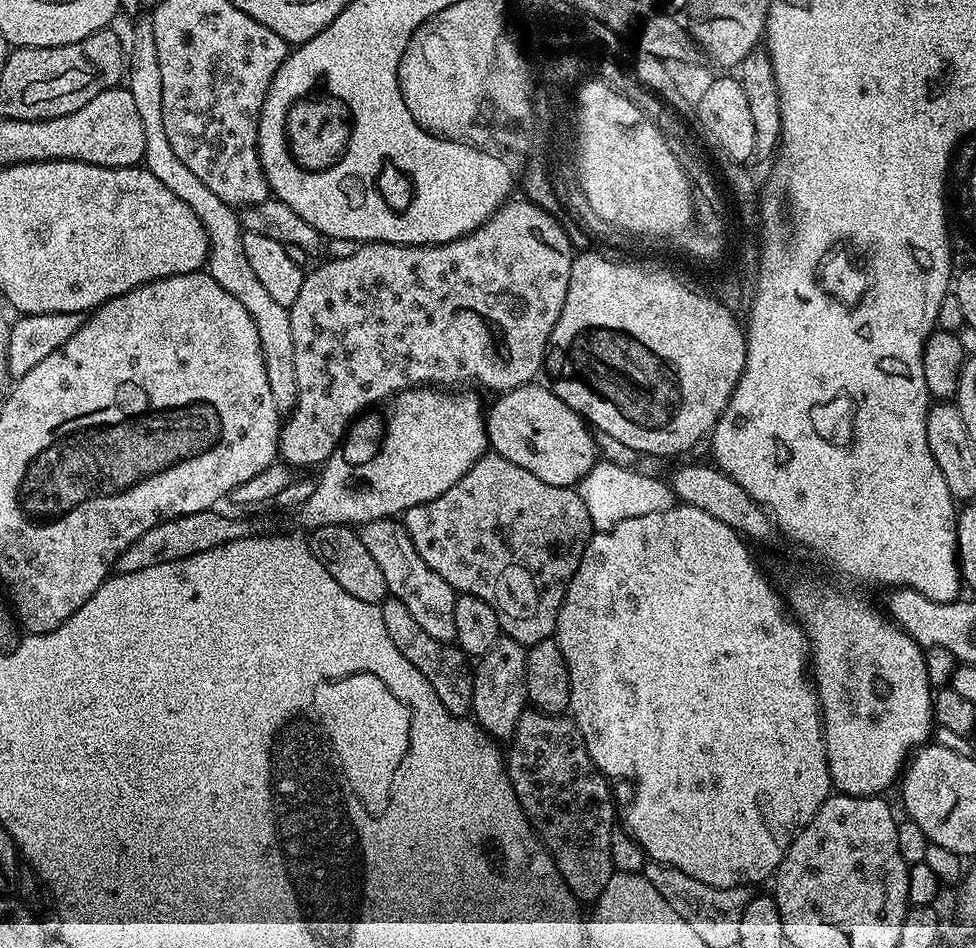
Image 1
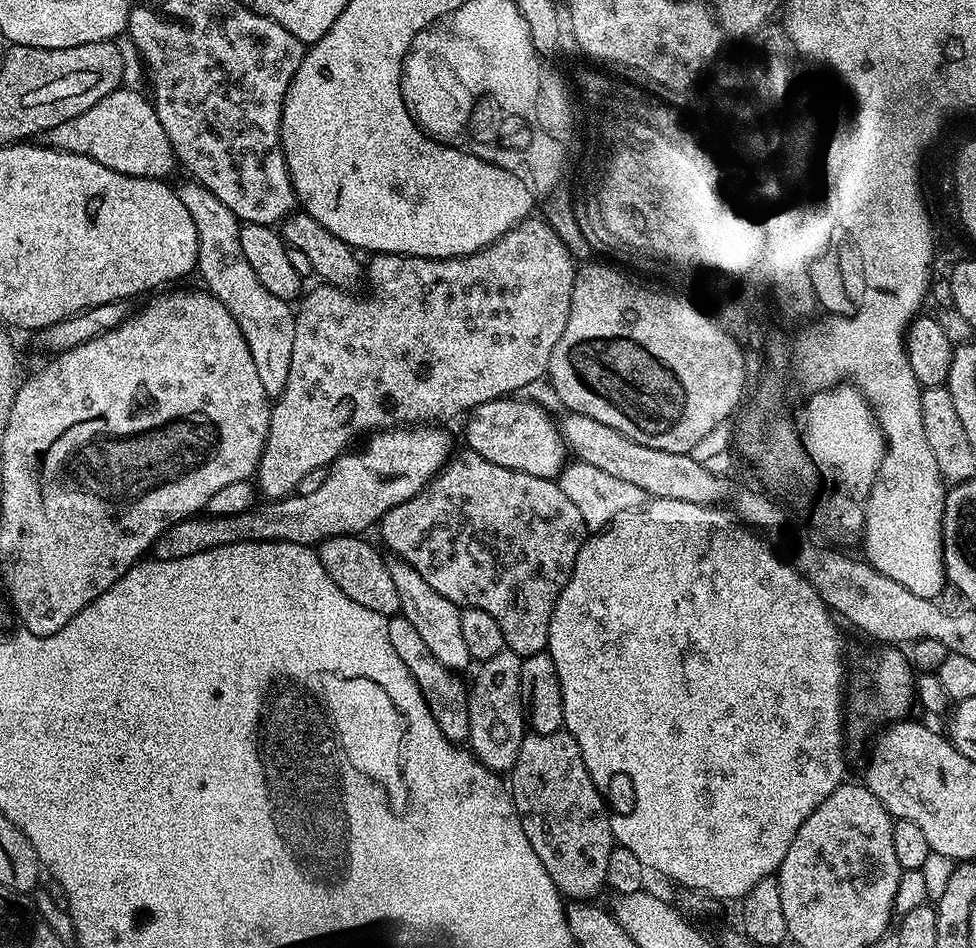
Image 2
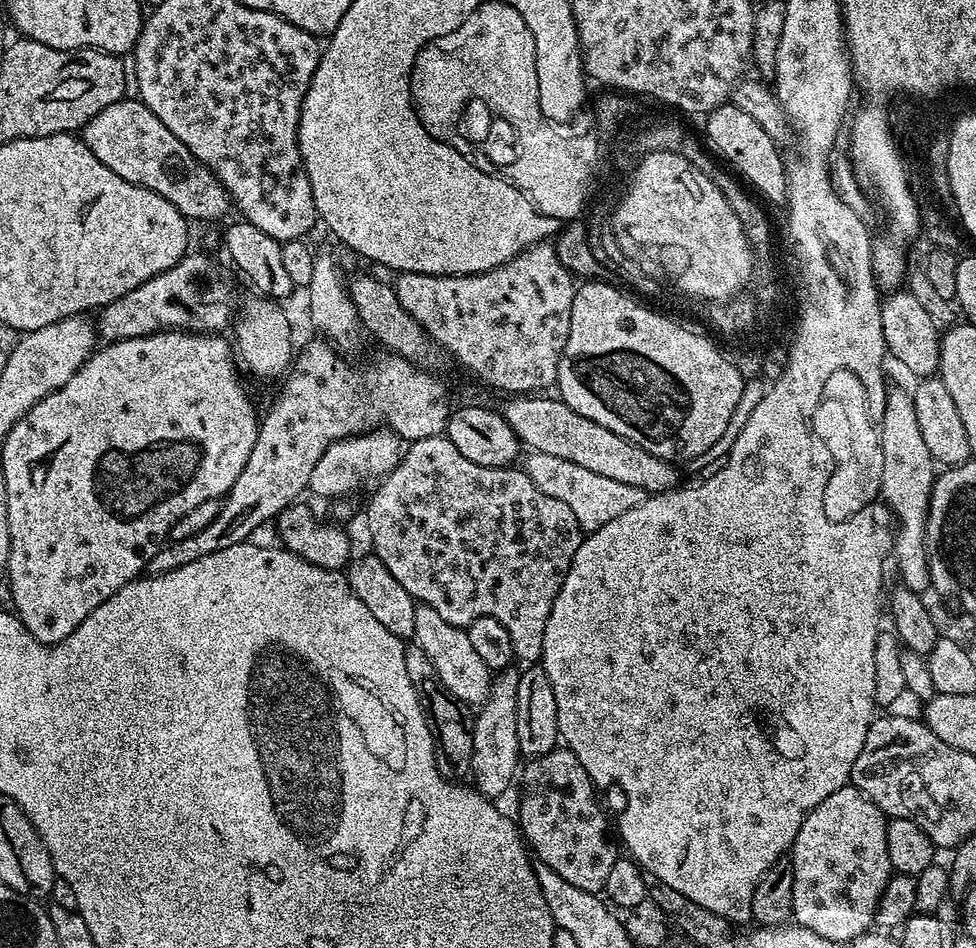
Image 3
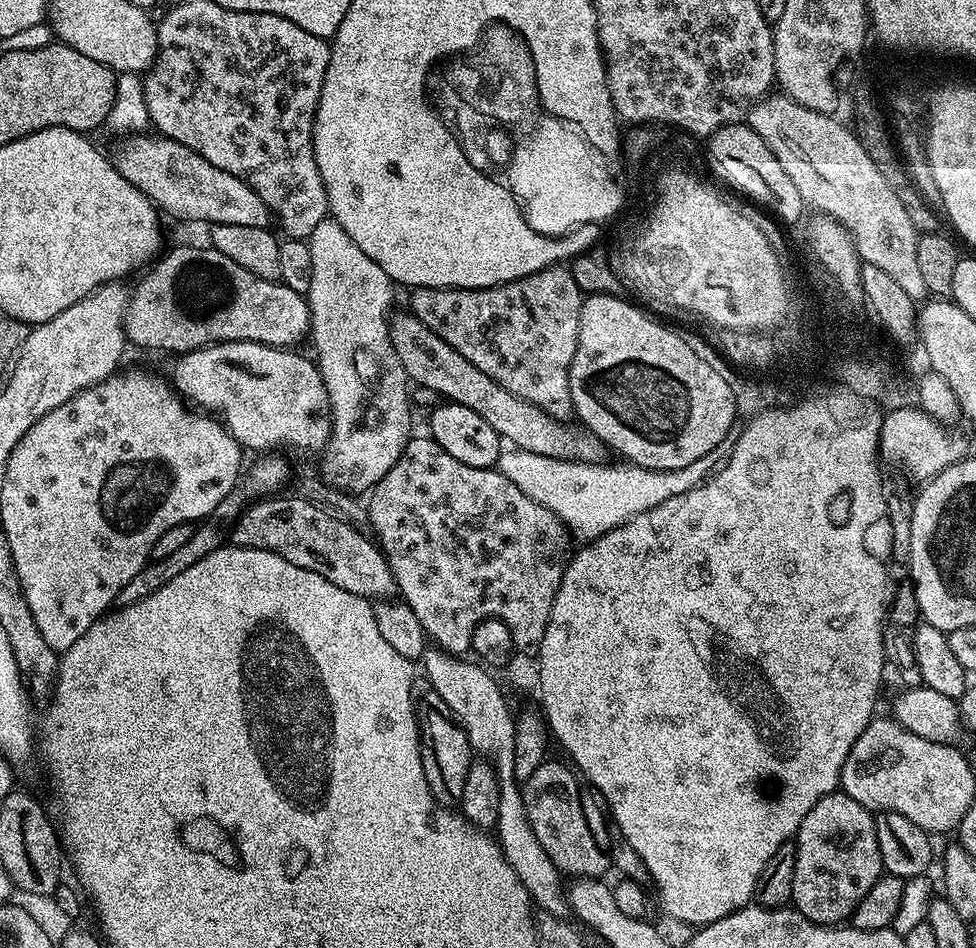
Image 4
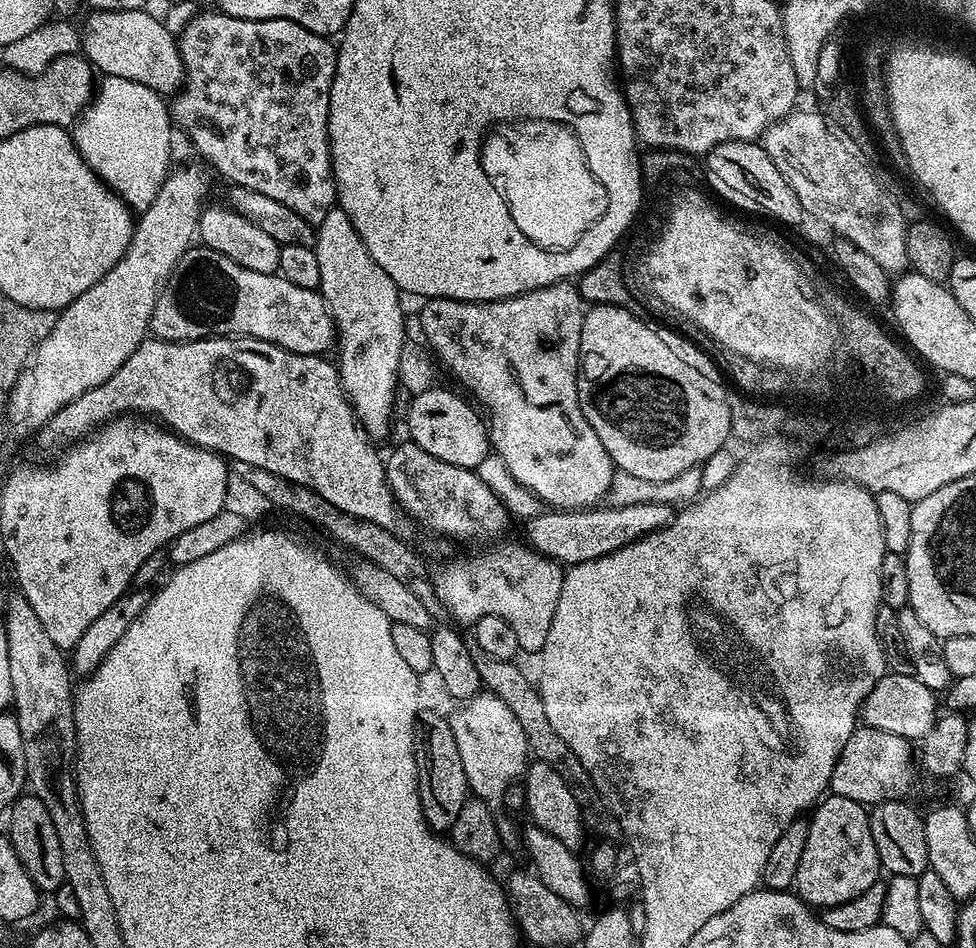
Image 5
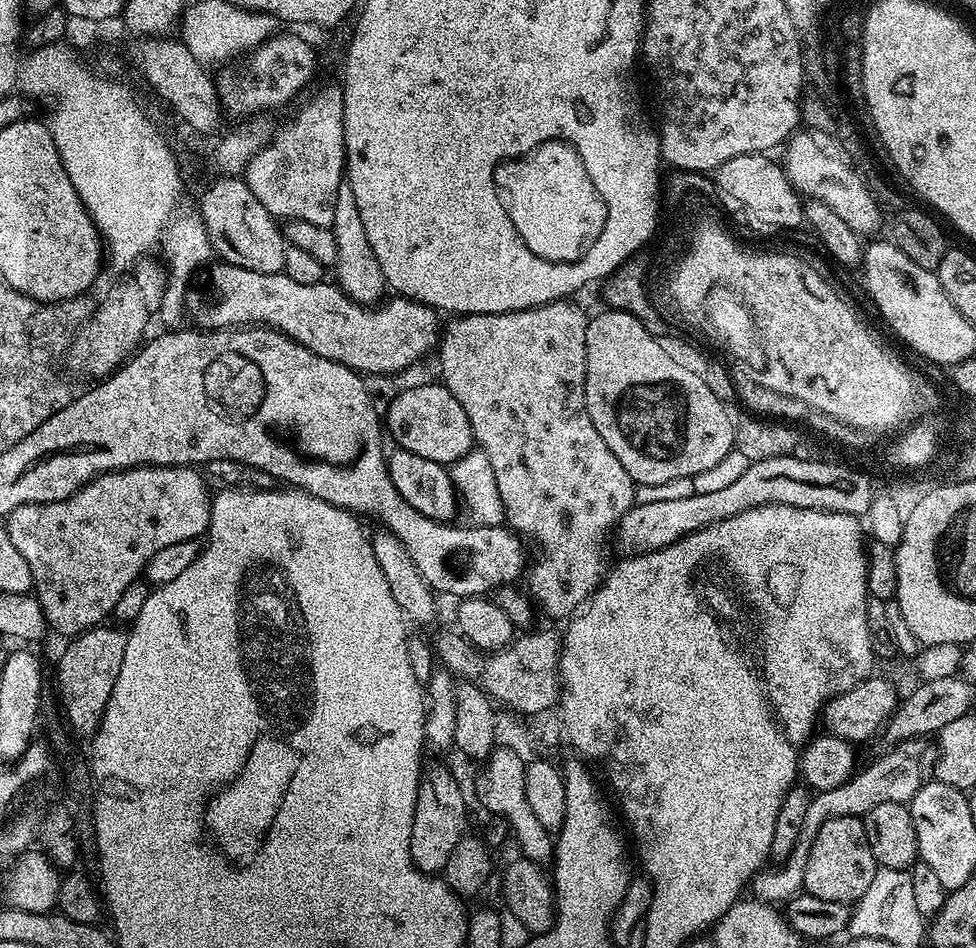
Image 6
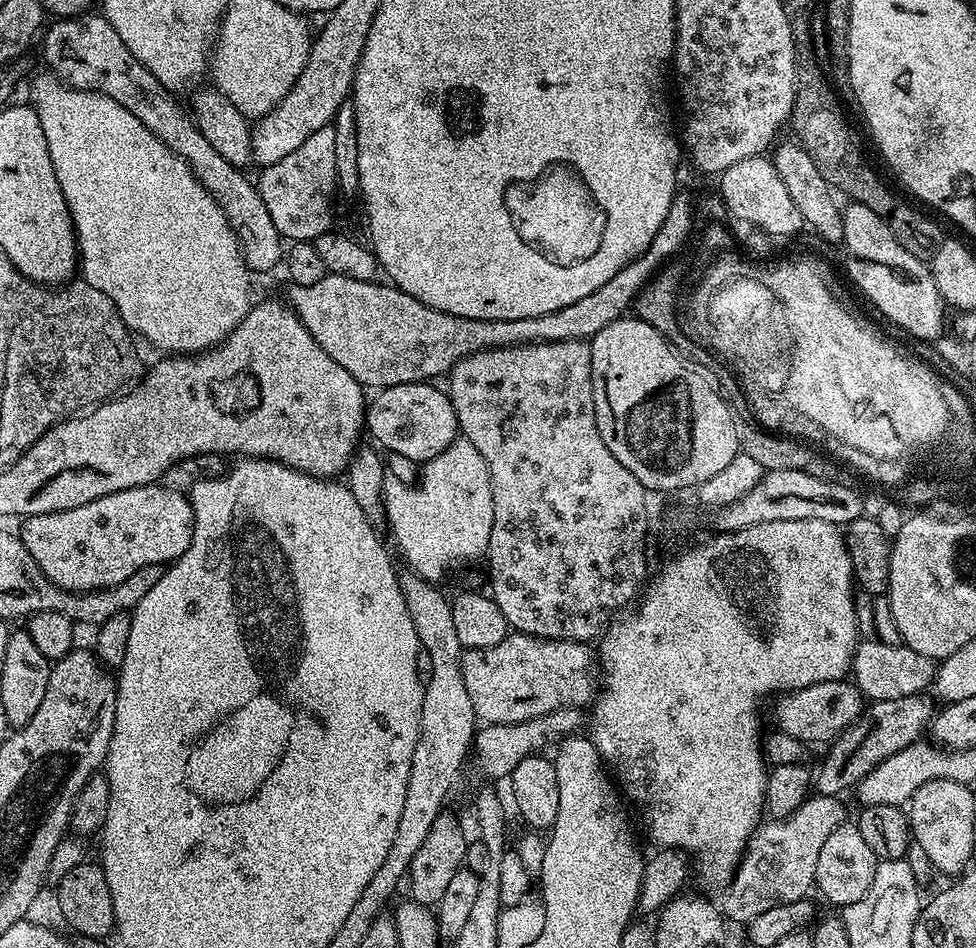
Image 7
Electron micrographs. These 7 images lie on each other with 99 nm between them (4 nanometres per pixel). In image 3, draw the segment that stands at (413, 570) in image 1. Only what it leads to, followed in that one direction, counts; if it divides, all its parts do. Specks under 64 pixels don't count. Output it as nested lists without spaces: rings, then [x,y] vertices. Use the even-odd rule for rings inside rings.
[[[420,604],[414,614],[414,644],[423,650],[430,662],[434,662],[434,670],[438,670],[438,678],[446,682],[446,690],[450,690],[450,694],[468,706],[483,704],[488,697],[488,688],[492,685],[493,673],[474,651],[465,629],[446,622],[446,618],[442,618],[435,610],[430,610],[430,606]]]

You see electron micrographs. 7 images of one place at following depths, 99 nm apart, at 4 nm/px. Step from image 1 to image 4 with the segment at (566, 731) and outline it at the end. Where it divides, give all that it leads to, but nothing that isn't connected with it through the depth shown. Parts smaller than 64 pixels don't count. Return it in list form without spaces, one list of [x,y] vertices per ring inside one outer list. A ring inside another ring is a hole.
[[[545,759],[544,764],[538,766],[538,770],[534,770],[528,780],[523,781],[522,791],[530,825],[534,828],[542,849],[546,850],[554,866],[565,877],[603,877],[603,872],[608,868],[608,860],[588,825],[588,816],[584,813],[583,802],[580,801],[581,781],[567,763],[559,764],[552,759]]]

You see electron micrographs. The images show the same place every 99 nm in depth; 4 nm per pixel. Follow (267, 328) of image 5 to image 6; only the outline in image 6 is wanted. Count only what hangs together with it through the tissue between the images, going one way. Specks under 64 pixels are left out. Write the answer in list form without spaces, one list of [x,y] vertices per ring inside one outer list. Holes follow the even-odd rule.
[[[223,262],[213,263],[204,271],[199,273],[200,288],[189,287],[184,294],[184,311],[187,319],[196,323],[193,325],[197,329],[275,328],[294,342],[306,346],[306,350],[330,358],[330,362],[338,362],[368,378],[406,371],[431,348],[433,351],[442,335],[442,320],[439,320],[437,309],[427,308],[416,300],[392,298],[389,304],[372,307],[350,299],[332,282],[298,286],[294,278],[278,272],[258,274]]]

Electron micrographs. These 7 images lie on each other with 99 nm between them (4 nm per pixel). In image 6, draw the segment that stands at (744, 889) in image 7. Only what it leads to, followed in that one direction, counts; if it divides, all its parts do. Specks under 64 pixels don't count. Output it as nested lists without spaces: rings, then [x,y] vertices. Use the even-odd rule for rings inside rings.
[[[923,739],[904,740],[895,745],[885,756],[877,758],[873,764],[868,765],[864,770],[857,771],[851,779],[842,786],[836,786],[834,790],[816,792],[810,802],[810,810],[806,812],[806,826],[800,835],[800,841],[787,858],[777,866],[765,867],[752,877],[750,892],[755,899],[762,900],[766,904],[773,906],[781,902],[787,902],[803,889],[804,875],[806,874],[806,862],[810,854],[810,846],[818,834],[818,830],[830,818],[840,818],[842,816],[863,817],[874,806],[882,806],[882,802],[898,802],[908,804],[914,794],[926,783],[924,776],[924,744]]]

